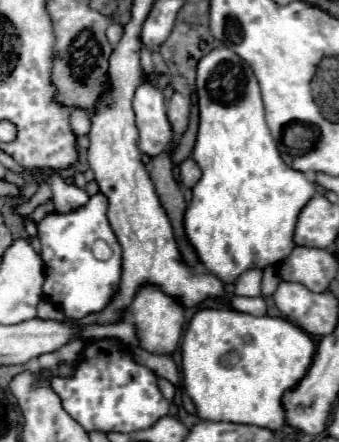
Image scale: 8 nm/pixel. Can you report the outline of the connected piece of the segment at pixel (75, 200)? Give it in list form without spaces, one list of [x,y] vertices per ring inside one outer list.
[[[52,174],[48,178],[48,184],[50,184],[52,196],[56,200],[56,212],[72,212],[72,210],[80,208],[82,204],[86,204],[88,198],[90,198],[84,190],[80,190],[74,184],[66,184],[56,174]]]

